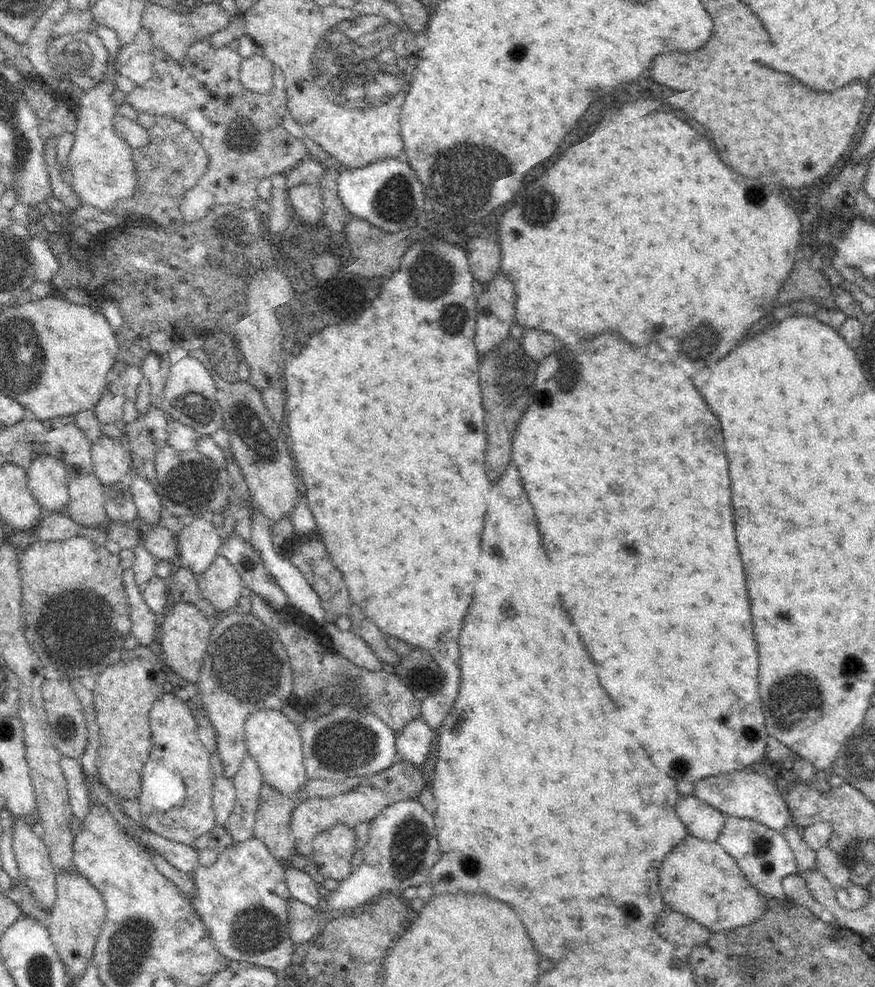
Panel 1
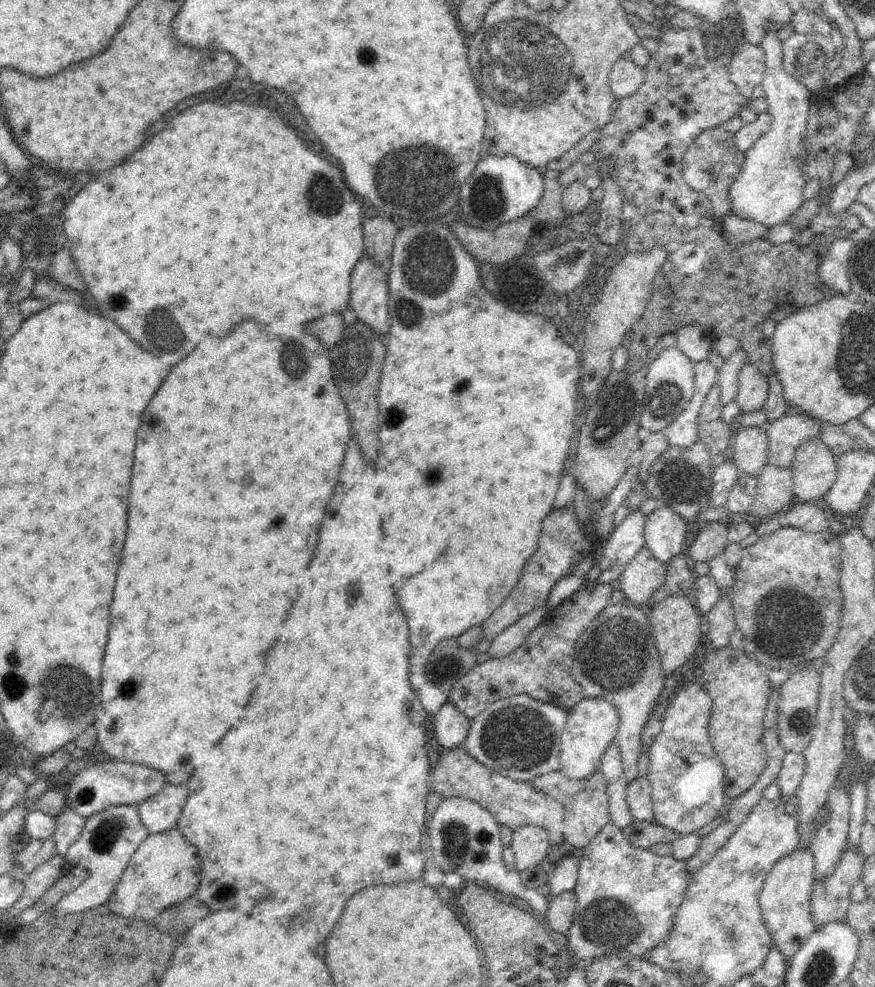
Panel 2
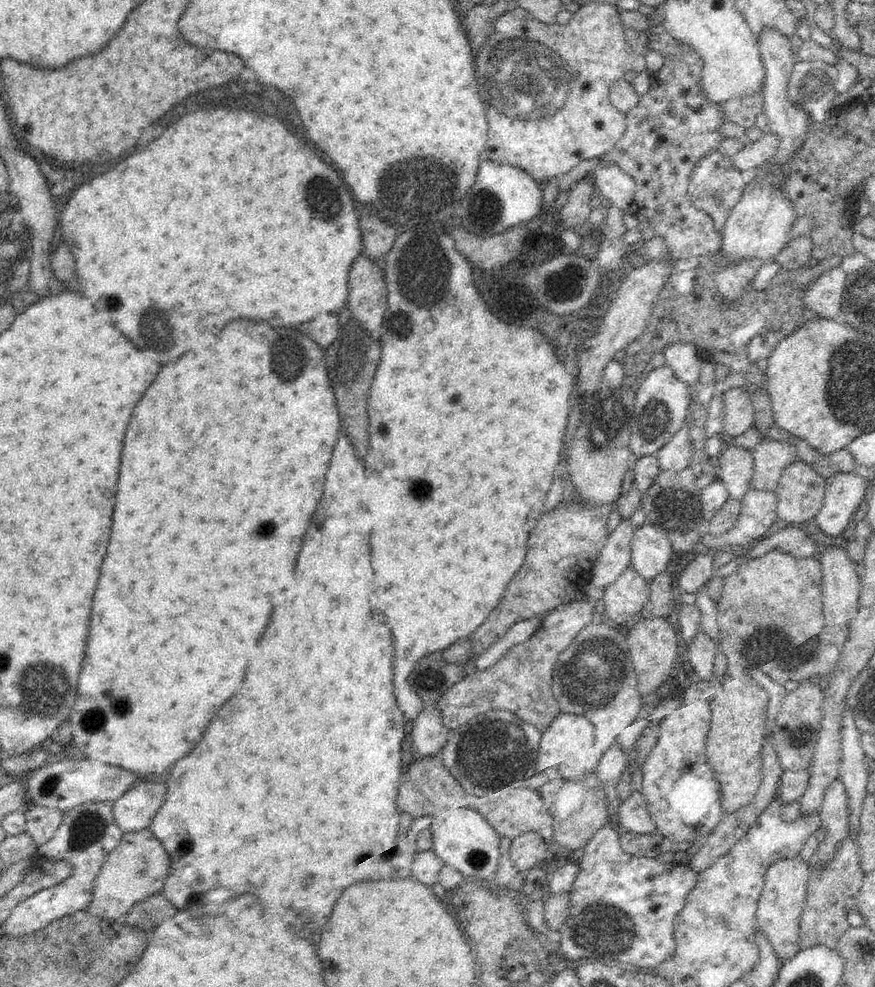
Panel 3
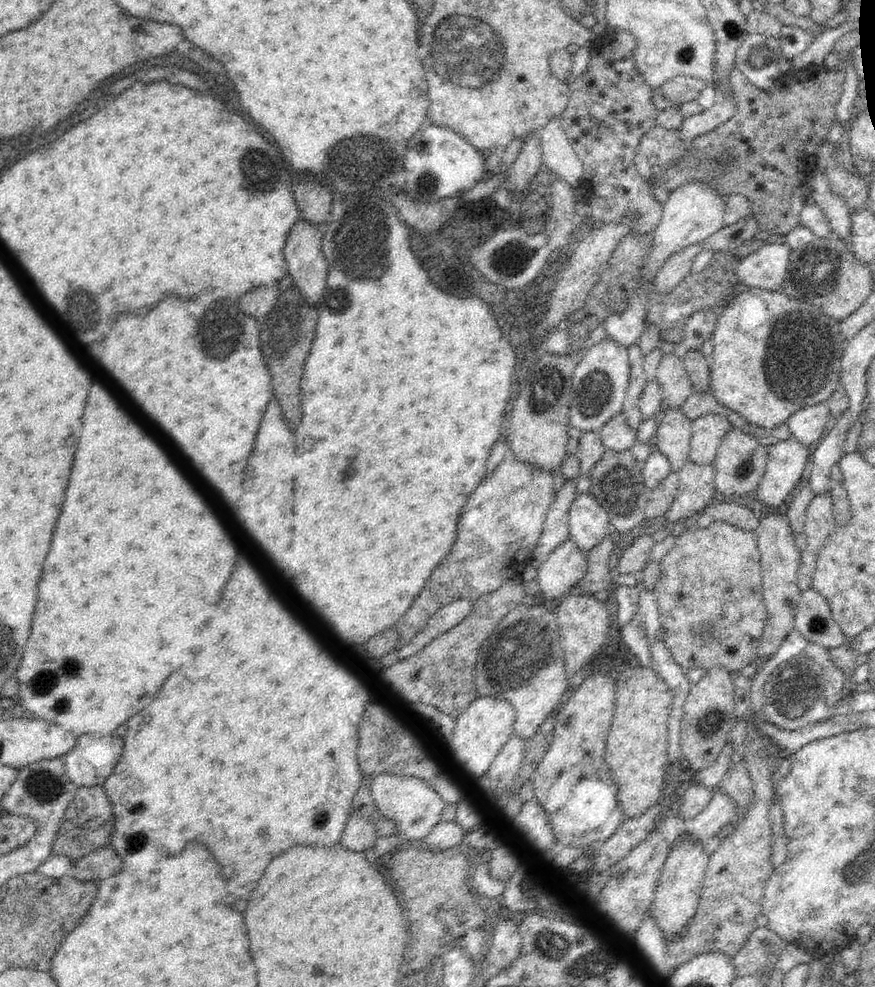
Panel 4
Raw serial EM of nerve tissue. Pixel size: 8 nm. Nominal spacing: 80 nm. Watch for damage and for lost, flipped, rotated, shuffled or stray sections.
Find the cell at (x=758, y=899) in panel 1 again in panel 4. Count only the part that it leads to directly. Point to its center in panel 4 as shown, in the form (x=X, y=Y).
(x=89, y=825)

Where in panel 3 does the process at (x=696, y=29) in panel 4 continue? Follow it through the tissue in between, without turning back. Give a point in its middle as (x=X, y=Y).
(x=707, y=23)

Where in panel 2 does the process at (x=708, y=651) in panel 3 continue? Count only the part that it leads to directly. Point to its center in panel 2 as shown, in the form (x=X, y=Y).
(x=722, y=622)

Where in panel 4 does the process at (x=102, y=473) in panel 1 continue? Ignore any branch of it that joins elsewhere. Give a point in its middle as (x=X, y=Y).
(x=674, y=433)

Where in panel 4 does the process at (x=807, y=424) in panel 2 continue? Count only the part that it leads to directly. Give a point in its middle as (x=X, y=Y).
(x=708, y=432)

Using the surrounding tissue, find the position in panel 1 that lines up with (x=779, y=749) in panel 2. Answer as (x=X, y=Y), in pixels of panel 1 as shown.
(x=84, y=755)

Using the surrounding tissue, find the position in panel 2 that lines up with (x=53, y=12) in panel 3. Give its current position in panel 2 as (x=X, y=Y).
(x=48, y=12)

